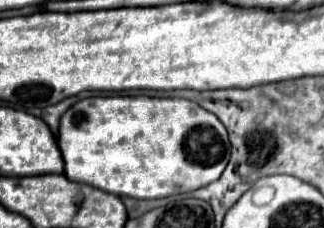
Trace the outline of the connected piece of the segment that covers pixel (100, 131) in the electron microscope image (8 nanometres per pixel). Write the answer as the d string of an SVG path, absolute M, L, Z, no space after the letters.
M92 96L78 100L60 120L58 146L68 180L138 200L194 192L216 182L230 156L222 122L184 98Z

